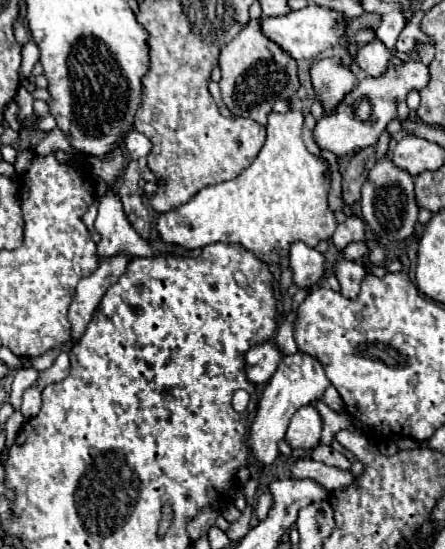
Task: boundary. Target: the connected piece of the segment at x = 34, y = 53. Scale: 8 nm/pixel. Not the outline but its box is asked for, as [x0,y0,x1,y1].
[19,41,39,79]

